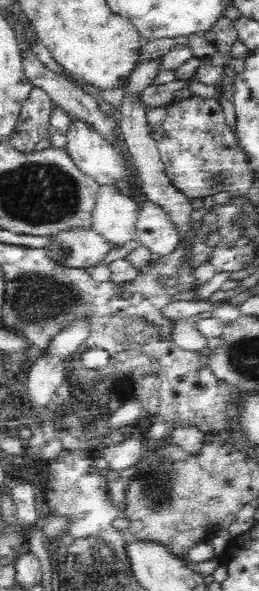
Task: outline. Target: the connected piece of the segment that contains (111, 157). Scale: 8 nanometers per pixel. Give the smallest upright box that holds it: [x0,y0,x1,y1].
[65,117,125,185]

